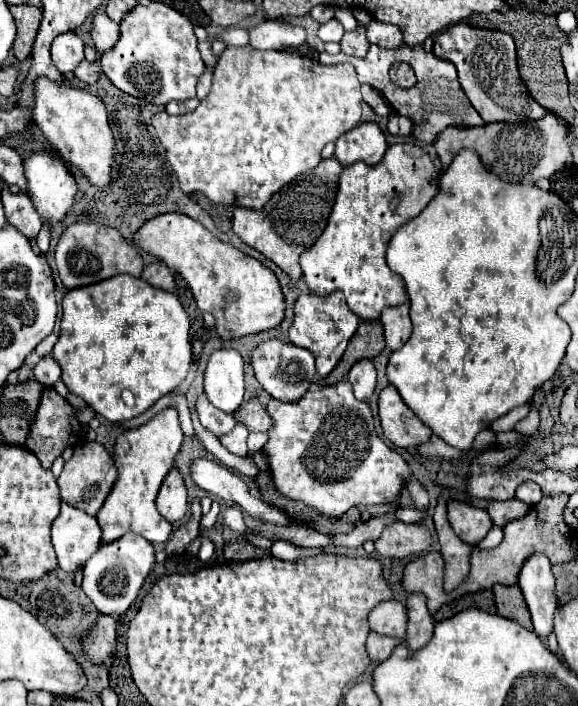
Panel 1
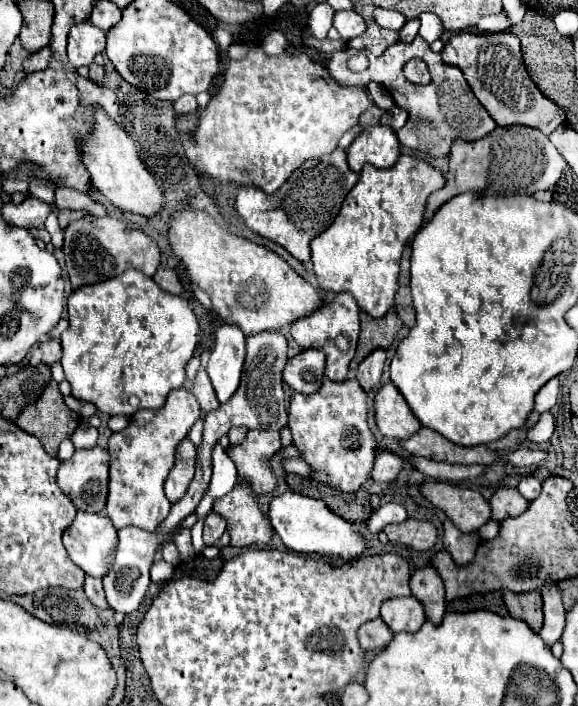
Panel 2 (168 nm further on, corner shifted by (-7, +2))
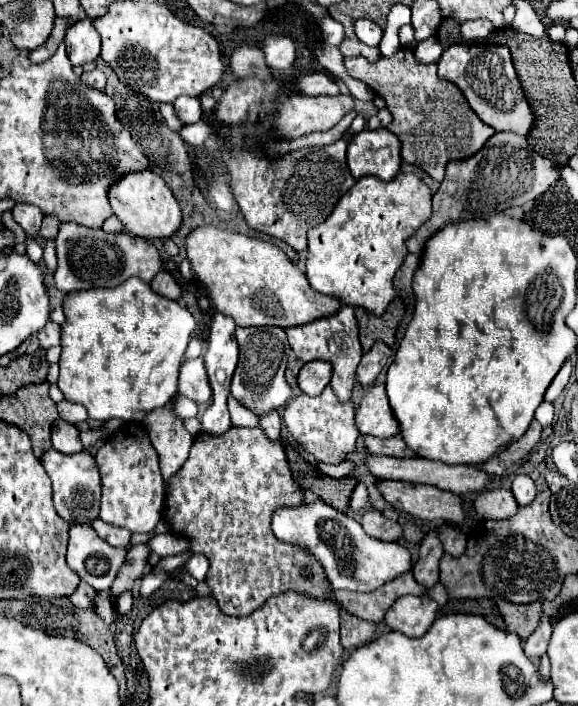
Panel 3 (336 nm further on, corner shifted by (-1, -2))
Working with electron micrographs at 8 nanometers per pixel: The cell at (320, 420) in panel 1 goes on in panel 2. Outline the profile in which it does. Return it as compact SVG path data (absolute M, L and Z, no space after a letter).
M324 377L322 387L314 395L300 395L296 393L290 399L288 407L288 427L292 431L292 443L298 449L300 457L310 465L312 473L310 479L316 483L322 483L326 487L338 489L342 493L356 493L362 489L372 477L374 461L376 461L376 437L368 425L368 395L356 383L356 379L344 379L344 381L330 381Z

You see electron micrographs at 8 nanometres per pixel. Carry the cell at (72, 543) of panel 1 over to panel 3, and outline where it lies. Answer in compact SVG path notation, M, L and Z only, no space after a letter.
M72 525L70 527L70 543L68 543L68 553L66 553L66 561L70 565L72 571L76 571L80 575L80 579L84 583L88 583L94 589L110 589L110 583L114 581L114 575L118 573L118 567L124 563L126 553L130 551L132 545L136 543L146 543L146 539L150 539L150 535L132 535L132 541L128 547L112 547L108 545L104 539L98 537L98 533L90 527L90 525Z

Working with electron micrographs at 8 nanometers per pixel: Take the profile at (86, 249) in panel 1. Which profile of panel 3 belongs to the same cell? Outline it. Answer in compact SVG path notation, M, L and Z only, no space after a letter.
M78 223L60 225L56 237L56 253L58 269L54 273L54 279L56 287L64 293L86 291L94 287L114 287L134 275L150 283L162 267L158 249L152 241L130 233L106 233L102 229L90 229Z

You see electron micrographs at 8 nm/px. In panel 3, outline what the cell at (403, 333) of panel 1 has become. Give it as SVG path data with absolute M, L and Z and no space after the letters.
M494 133L490 137L490 149L482 147L476 155L462 159L462 161L450 161L446 167L446 177L440 185L440 189L432 197L432 217L414 233L414 237L408 239L408 257L404 259L402 267L398 269L394 277L394 287L400 293L400 297L414 297L412 291L412 277L420 265L422 251L426 241L438 233L448 223L458 223L466 219L484 219L488 215L500 213L508 207L524 205L558 181L560 169L556 169L548 159L538 155L524 137L516 133Z

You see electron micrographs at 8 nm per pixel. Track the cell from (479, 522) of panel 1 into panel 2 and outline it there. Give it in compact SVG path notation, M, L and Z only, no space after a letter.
M430 481L424 483L422 493L430 503L440 507L464 533L474 533L490 521L492 509L478 491Z

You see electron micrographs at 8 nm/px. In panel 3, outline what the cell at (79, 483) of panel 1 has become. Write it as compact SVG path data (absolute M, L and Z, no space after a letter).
M48 449L46 455L42 455L42 465L48 477L52 479L56 513L70 525L92 523L98 517L98 503L100 503L100 473L94 457L88 451L64 455L56 449Z

